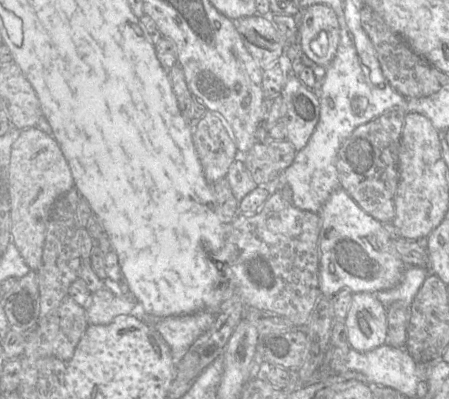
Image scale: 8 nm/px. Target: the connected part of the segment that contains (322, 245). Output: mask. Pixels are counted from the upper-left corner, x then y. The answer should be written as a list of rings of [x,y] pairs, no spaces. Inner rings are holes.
[[[341,187],[337,188],[319,211],[319,289],[321,296],[332,297],[341,289],[347,288],[353,293],[378,292],[396,286],[407,265],[399,256],[394,240],[383,224],[363,211],[351,196]]]

